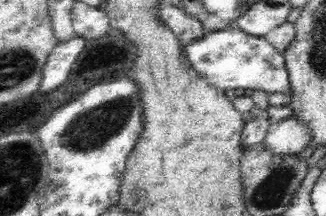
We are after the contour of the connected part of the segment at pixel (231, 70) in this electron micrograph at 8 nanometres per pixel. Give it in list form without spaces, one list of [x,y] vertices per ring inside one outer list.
[[[238,26],[212,31],[202,38],[191,40],[182,51],[190,61],[191,68],[200,77],[220,90],[236,90],[236,88],[252,88],[265,90],[268,94],[282,92],[292,94],[290,80],[282,53],[278,52],[265,37],[245,34]]]

